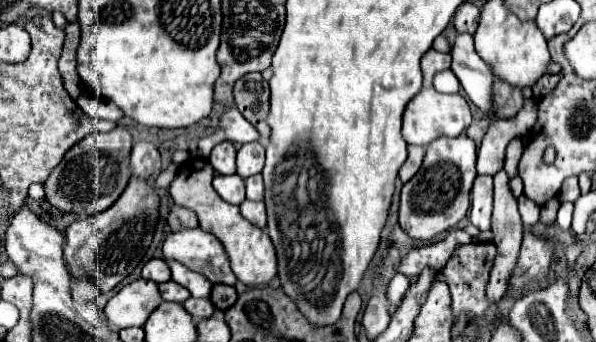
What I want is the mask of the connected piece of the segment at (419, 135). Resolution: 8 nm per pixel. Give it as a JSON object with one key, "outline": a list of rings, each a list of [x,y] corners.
{"outline":[[[429,49],[421,59],[421,71],[423,71],[423,87],[421,91],[407,103],[403,113],[403,139],[409,145],[429,145],[437,137],[457,137],[471,125],[471,109],[463,95],[445,95],[437,93],[433,87],[433,77],[439,71],[445,71],[451,67],[451,55],[449,53],[437,53],[435,49]]]}

